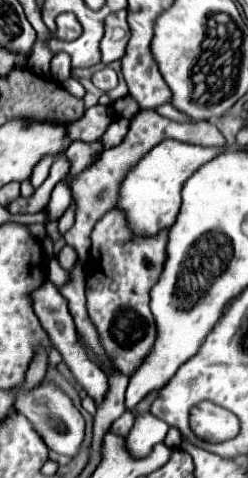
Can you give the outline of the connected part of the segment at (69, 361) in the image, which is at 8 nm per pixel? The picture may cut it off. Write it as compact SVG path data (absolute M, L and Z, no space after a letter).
M44 282L34 294L34 312L44 328L44 332L48 332L48 338L52 340L52 348L56 348L62 356L62 362L68 366L68 370L74 374L76 382L86 390L86 394L96 402L96 406L100 406L106 400L106 392L108 392L108 376L88 358L88 354L84 352L84 348L80 346L78 338L76 338L76 328L74 328L74 320L68 312L68 300L64 300L64 296L60 296L60 290L52 284L52 282Z

